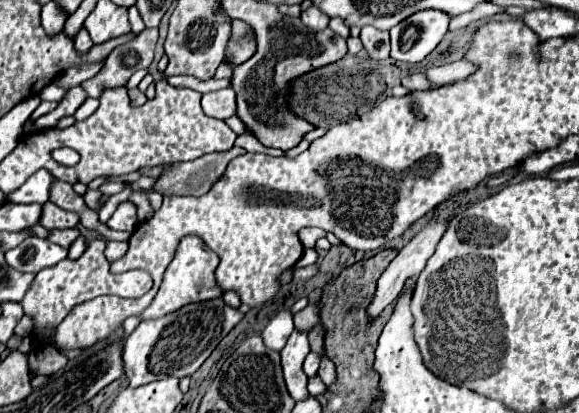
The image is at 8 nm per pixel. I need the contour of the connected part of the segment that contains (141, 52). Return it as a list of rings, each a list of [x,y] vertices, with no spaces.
[[[158,28],[145,29],[135,39],[127,41],[125,45],[115,47],[109,53],[109,57],[99,73],[81,84],[88,96],[98,99],[101,95],[100,91],[113,89],[113,87],[123,87],[123,85],[127,85],[129,77],[135,71],[147,69],[153,61],[155,43],[157,43],[158,38]]]

